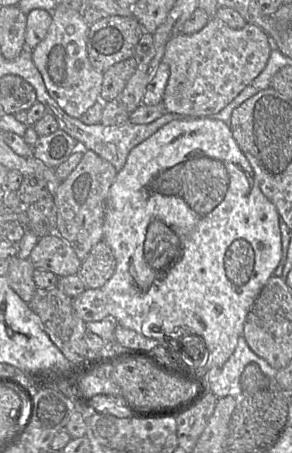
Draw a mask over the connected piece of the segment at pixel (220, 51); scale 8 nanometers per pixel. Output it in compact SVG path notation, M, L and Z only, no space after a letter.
M217 17L211 18L195 33L189 35L176 33L167 42L162 59L170 69L163 94L165 112L191 118L210 117L217 114L264 70L272 49L272 40L259 26L248 23L240 29L233 29Z

